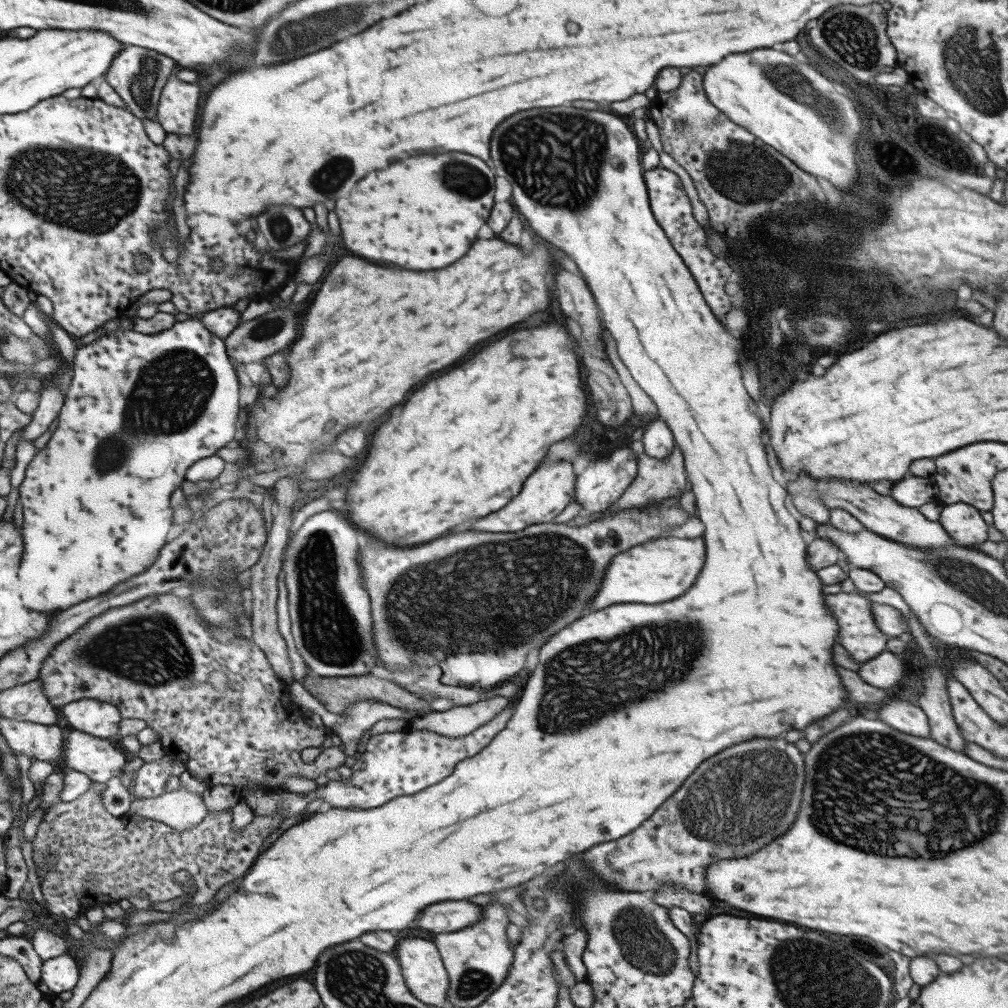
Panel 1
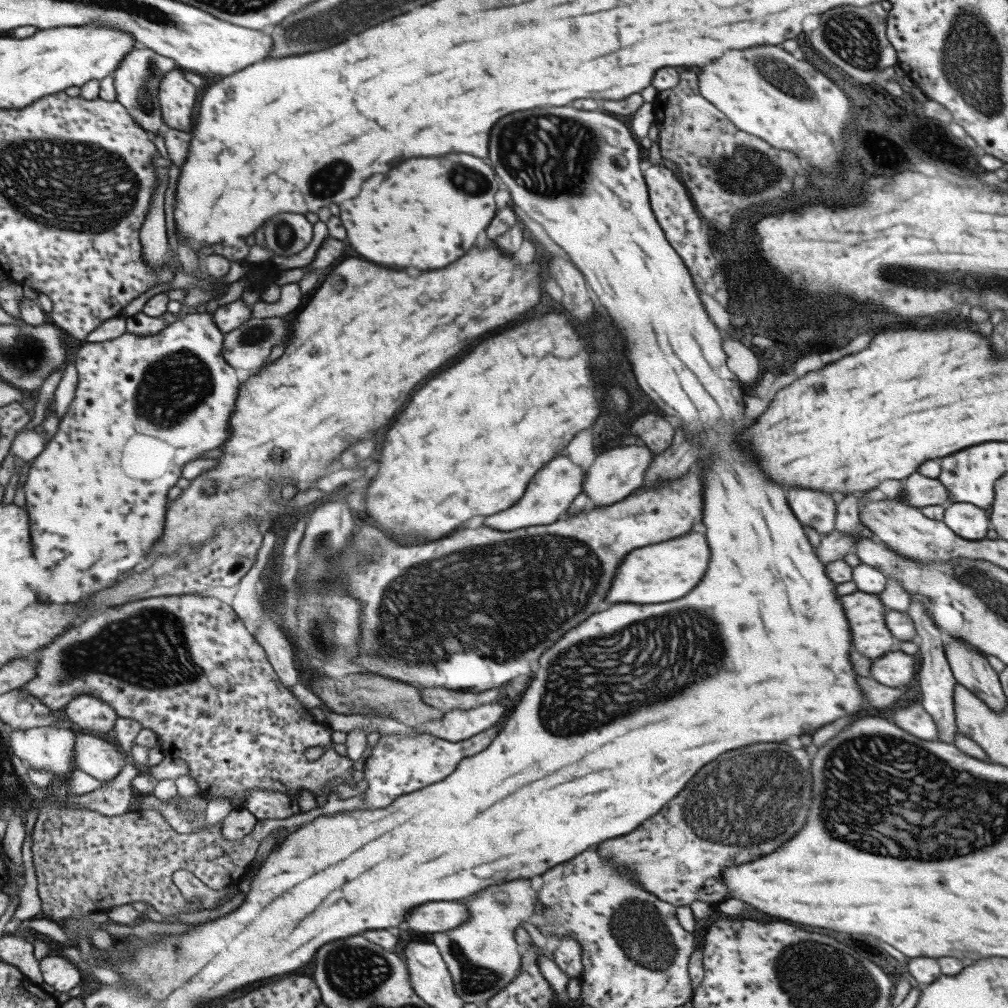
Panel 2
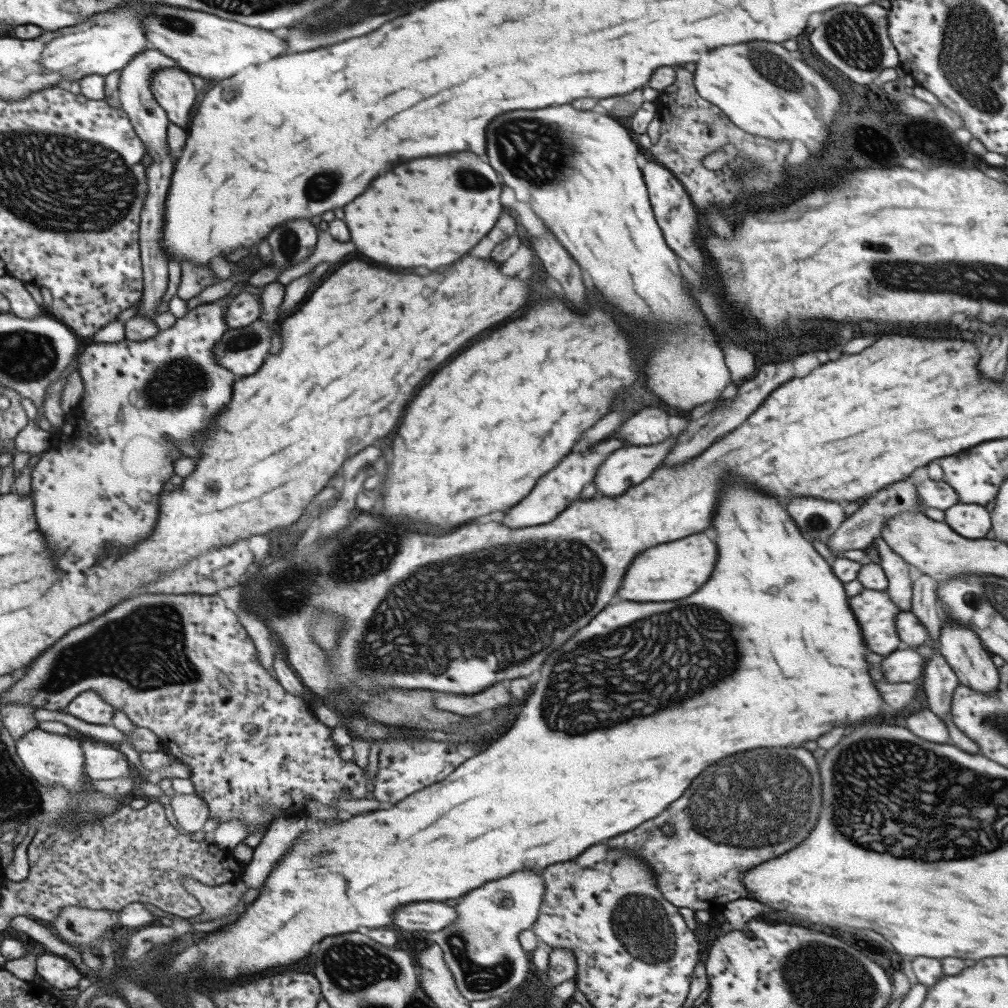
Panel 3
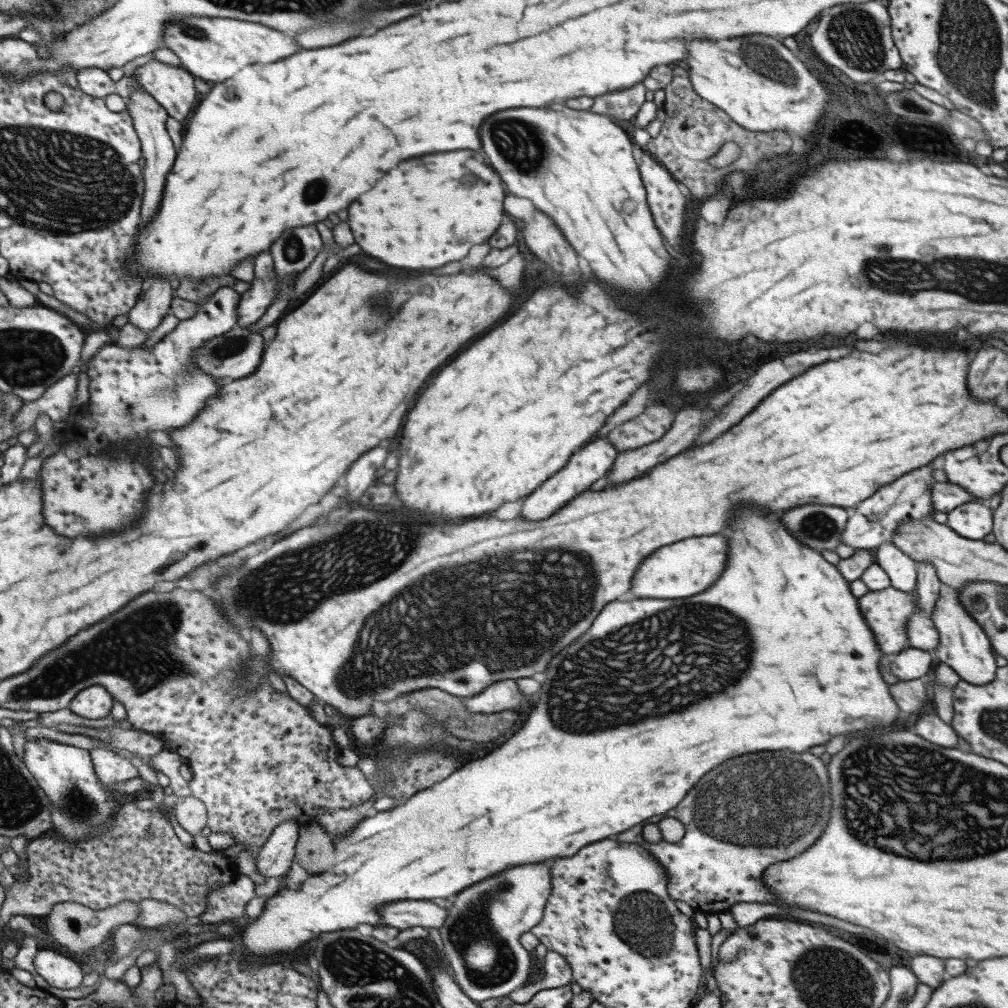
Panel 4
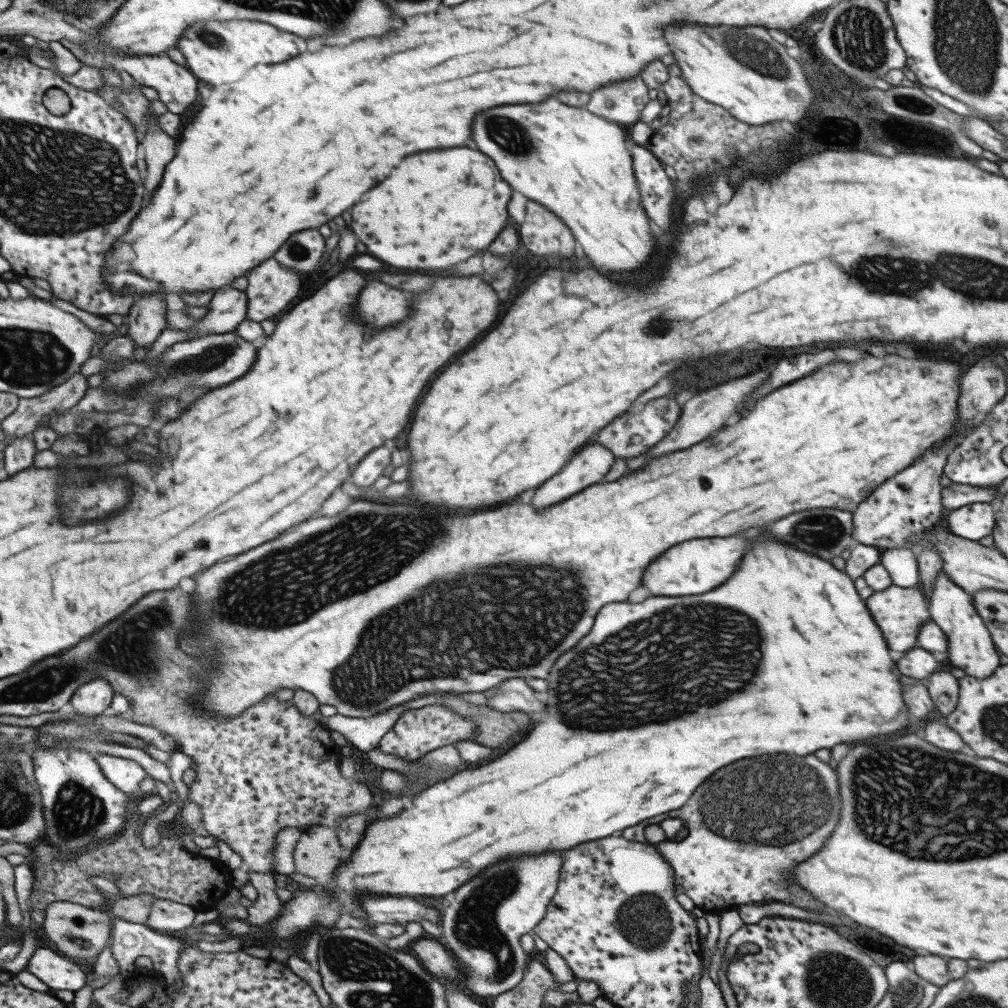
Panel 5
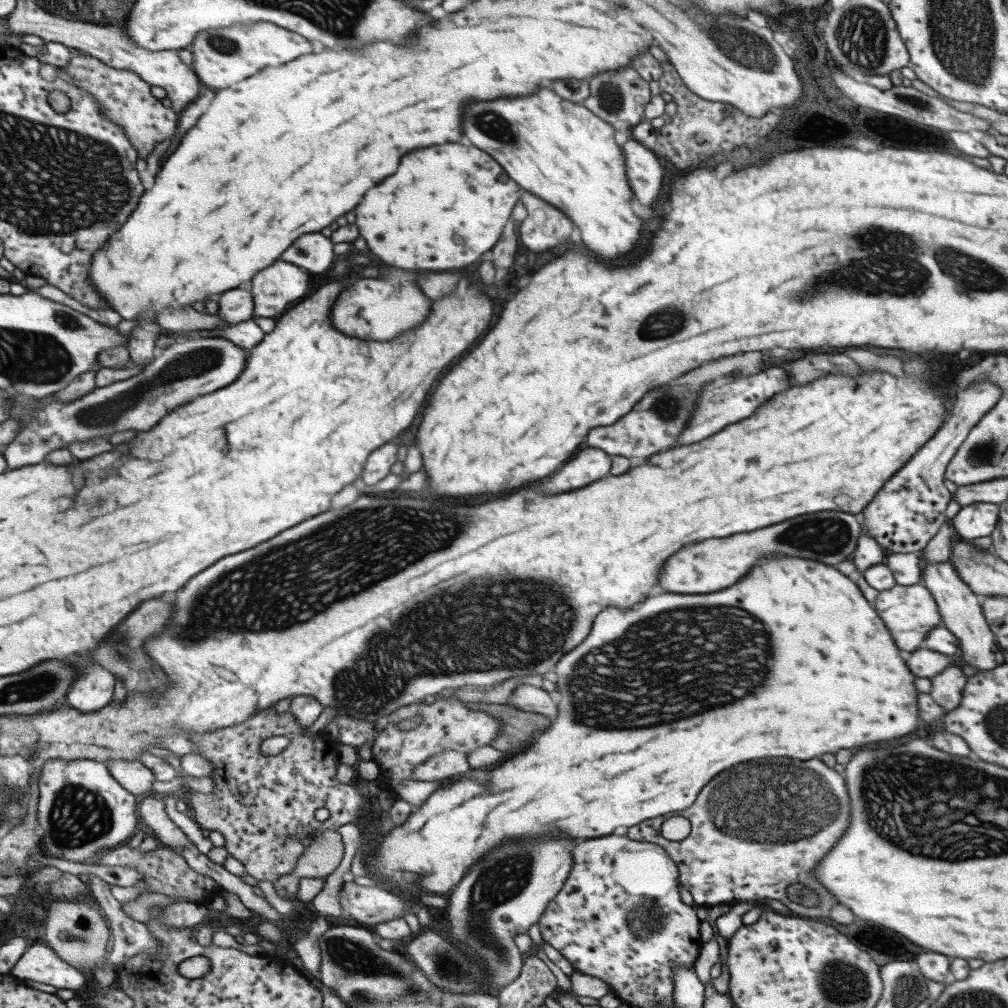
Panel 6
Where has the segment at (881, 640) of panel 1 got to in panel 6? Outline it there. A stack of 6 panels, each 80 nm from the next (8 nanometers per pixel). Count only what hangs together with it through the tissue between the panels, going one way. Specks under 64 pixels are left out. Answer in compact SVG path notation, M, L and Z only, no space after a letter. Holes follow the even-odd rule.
M921 583L911 584L911 586L894 585L887 590L878 591L873 608L887 627L897 648L907 650L907 652L917 650L927 633L942 624L936 602Z

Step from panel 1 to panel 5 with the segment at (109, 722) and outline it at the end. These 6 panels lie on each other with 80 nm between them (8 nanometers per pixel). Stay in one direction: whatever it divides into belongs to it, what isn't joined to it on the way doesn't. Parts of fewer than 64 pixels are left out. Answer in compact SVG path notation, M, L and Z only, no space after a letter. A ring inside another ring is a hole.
M95 677L76 690L71 703L77 713L96 717L107 712L113 693L112 686L107 679Z

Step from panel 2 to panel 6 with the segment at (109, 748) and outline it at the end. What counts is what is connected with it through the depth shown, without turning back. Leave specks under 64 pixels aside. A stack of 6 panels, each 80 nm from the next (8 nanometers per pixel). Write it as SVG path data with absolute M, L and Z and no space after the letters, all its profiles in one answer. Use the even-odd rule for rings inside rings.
M108 760L106 767L112 777L129 793L137 795L152 788L152 769L137 760Z

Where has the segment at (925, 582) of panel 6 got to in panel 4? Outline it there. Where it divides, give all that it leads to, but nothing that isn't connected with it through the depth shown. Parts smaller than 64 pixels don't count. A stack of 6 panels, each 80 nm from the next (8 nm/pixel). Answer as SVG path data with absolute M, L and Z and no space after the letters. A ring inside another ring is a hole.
M941 584L938 588L938 596L934 601L930 619L937 629L939 637L937 648L933 648L937 656L936 660L952 668L966 683L981 686L991 682L996 671L996 655L983 629L961 606L958 590Z

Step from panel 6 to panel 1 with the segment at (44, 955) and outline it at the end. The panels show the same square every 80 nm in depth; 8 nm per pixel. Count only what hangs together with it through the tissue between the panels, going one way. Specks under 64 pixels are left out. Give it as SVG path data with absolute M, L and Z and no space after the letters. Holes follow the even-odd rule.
M69 954L44 961L42 982L55 994L73 991L80 982L82 970Z

